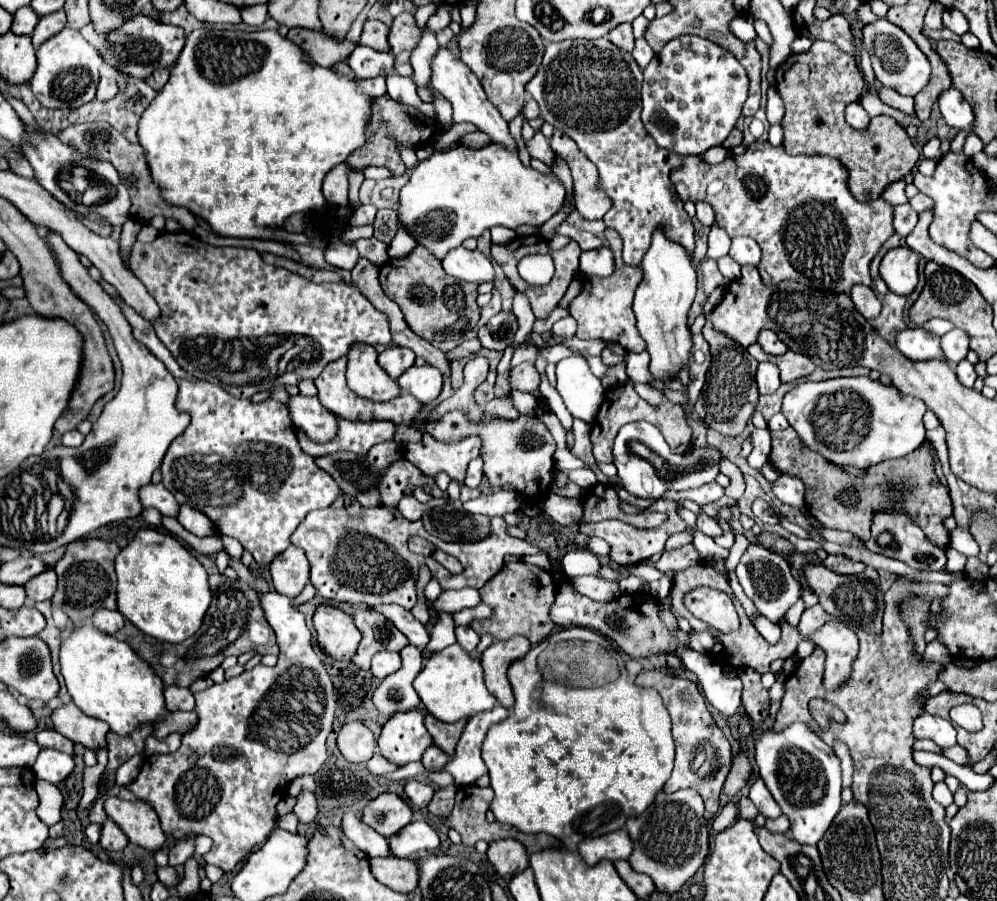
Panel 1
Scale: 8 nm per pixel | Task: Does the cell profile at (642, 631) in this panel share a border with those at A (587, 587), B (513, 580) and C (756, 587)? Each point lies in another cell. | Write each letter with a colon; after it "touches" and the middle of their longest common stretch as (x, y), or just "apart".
A: touches (589, 596)
B: touches (551, 604)
C: apart

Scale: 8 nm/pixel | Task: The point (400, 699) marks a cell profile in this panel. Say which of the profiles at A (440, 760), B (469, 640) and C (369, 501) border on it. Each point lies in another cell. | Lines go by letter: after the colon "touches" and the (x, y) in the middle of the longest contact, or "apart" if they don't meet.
A: apart
B: apart
C: apart

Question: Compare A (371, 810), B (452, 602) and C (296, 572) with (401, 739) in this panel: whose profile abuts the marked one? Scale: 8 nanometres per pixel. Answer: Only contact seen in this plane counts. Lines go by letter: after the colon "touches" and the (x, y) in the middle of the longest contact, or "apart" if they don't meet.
A: apart
B: apart
C: apart

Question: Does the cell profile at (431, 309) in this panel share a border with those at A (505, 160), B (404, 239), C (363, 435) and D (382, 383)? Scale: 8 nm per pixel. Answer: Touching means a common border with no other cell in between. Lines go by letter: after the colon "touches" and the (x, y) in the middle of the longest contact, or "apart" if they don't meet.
A: touches (429, 252)
B: touches (403, 256)
C: apart
D: apart

